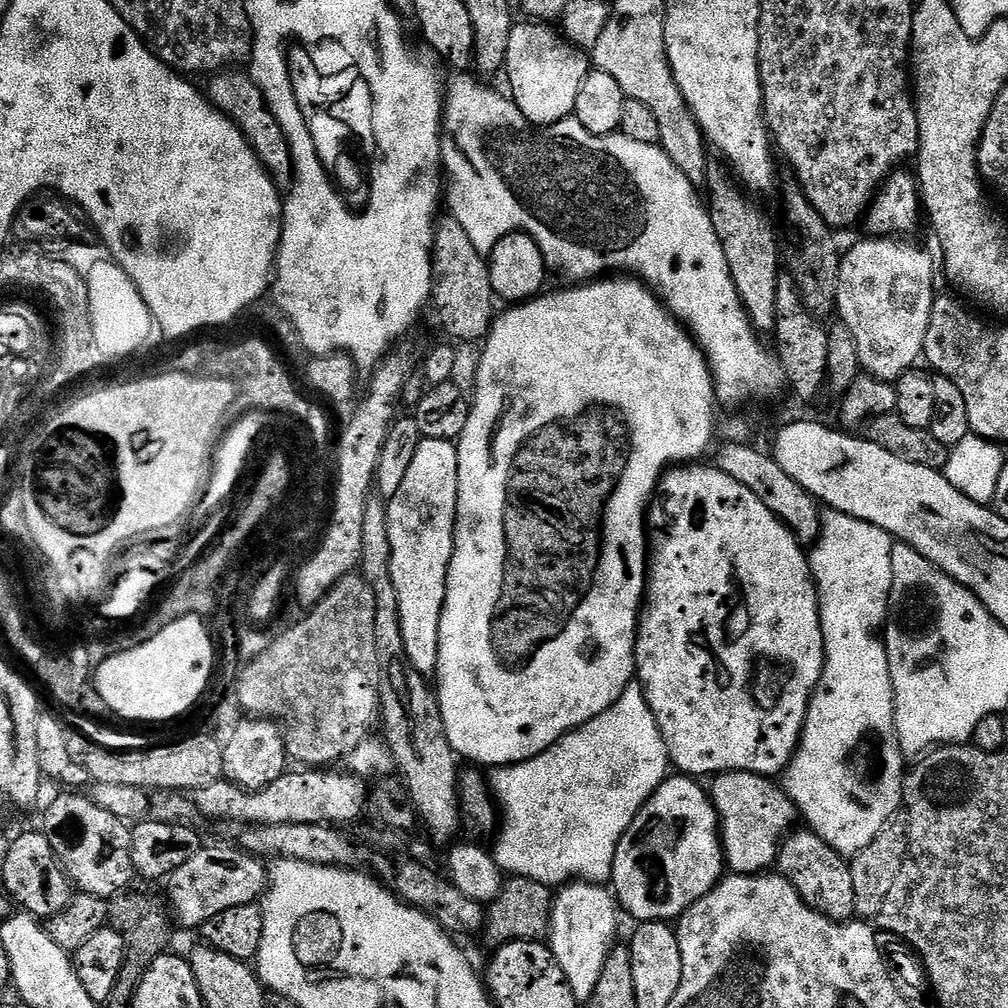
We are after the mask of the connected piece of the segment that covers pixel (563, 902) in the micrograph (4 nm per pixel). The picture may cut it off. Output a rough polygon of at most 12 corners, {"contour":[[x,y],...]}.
{"contour":[[569,882],[546,943],[578,1002],[617,943],[615,895]]}

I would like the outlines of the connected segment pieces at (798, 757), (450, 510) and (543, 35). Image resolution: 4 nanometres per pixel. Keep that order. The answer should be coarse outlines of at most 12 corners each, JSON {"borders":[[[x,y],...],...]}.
{"borders":[[[825,511],[824,669],[782,776],[845,858],[901,811],[886,530]],[[421,439],[387,501],[402,642],[425,678],[456,541],[458,450]],[[544,22],[510,34],[510,98],[533,126],[576,111],[590,60]]]}

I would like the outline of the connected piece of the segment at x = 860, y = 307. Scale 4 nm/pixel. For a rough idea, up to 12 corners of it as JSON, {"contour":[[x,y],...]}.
{"contour":[[863,238],[835,311],[860,367],[895,382],[924,355],[927,251]]}

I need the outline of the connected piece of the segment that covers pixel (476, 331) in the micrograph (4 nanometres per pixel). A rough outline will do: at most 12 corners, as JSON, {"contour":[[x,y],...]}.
{"contour":[[451,216],[437,221],[431,299],[449,339],[487,339],[487,259]]}

